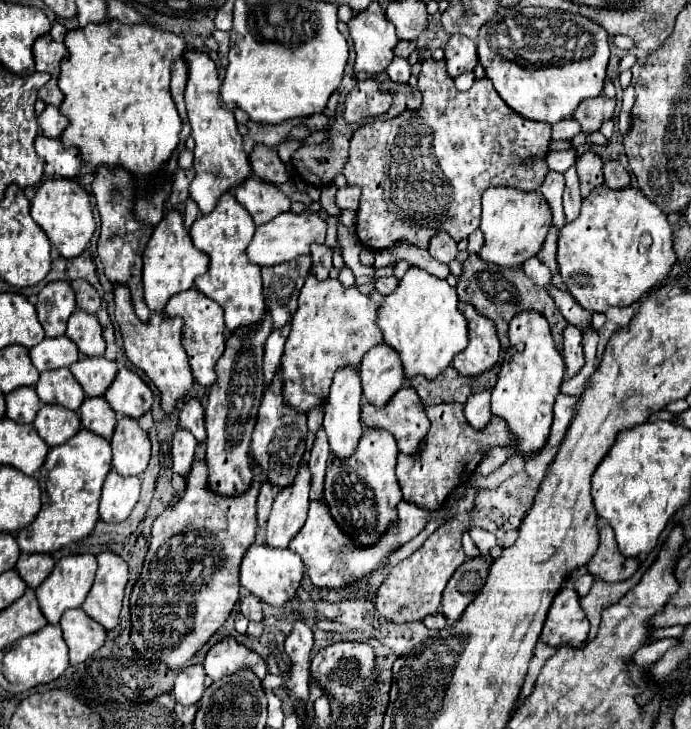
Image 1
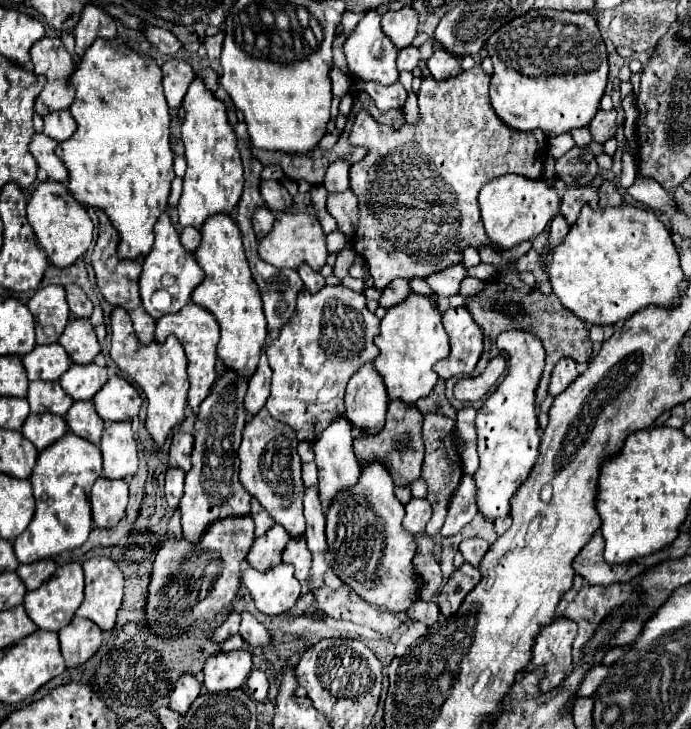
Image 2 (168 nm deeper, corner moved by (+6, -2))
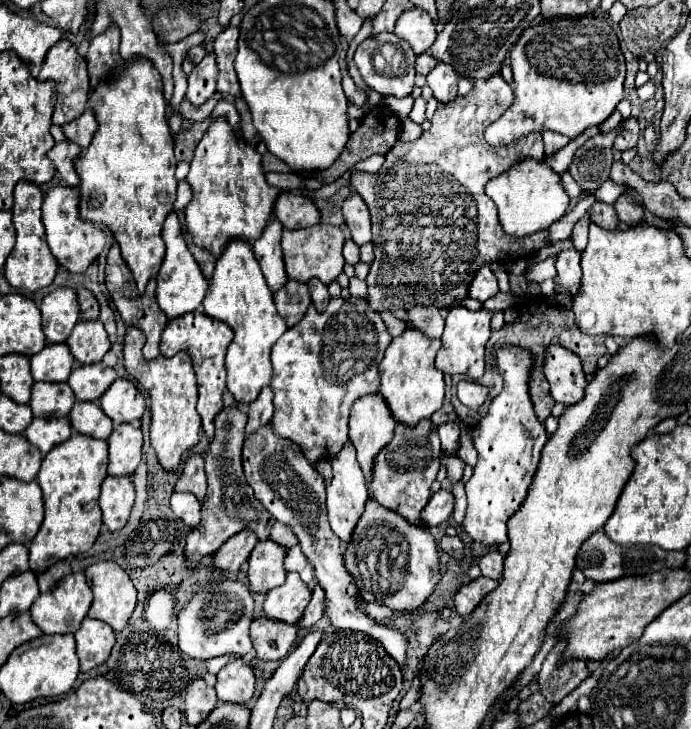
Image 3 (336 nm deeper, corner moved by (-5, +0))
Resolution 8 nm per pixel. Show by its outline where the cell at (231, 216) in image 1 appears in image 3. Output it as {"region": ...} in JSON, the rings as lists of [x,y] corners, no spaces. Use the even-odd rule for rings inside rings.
{"region":[[[230,240],[224,246],[220,258],[216,260],[216,268],[210,278],[210,288],[202,306],[208,316],[226,322],[234,330],[234,340],[230,342],[226,352],[226,386],[236,398],[236,402],[252,402],[258,392],[270,384],[270,350],[288,326],[280,320],[276,312],[272,290],[268,288],[258,260],[254,258],[254,252],[246,240]]]}

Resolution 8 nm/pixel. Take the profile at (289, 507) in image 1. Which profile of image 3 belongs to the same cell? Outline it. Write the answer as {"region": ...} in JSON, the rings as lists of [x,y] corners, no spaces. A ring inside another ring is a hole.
{"region":[[[262,540],[256,544],[248,560],[248,580],[252,592],[266,594],[268,590],[284,584],[284,558],[286,548],[276,544],[274,540]]]}

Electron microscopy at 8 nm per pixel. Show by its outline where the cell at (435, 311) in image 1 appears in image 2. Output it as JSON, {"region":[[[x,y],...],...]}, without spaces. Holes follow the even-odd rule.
{"region":[[[411,294],[405,302],[387,310],[375,346],[379,348],[379,356],[373,364],[383,378],[389,400],[399,398],[405,404],[415,404],[419,398],[425,398],[439,380],[431,366],[449,354],[449,338],[441,324],[441,310],[435,308],[429,298]]]}

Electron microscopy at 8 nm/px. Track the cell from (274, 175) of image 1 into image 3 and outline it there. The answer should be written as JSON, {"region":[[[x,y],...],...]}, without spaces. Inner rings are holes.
{"region":[[[282,192],[274,204],[274,214],[284,228],[308,228],[320,222],[320,212],[308,196]]]}

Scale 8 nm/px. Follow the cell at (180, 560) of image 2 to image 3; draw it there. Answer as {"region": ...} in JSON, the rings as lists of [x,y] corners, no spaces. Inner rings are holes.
{"region":[[[242,530],[236,536],[228,538],[218,552],[214,552],[212,556],[212,568],[216,572],[232,572],[236,574],[242,564],[248,562],[250,552],[254,550],[258,538],[252,530]]]}

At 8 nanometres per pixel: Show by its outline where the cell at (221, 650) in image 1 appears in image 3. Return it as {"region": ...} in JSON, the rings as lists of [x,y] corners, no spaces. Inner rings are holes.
{"region":[[[236,656],[218,672],[216,692],[222,702],[248,702],[256,688],[254,668],[246,658]]]}

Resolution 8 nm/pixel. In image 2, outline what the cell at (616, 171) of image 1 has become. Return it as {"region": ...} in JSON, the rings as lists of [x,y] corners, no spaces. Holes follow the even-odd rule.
{"region":[[[605,180],[599,188],[599,206],[621,206],[623,198],[617,192],[617,186],[609,180]]]}

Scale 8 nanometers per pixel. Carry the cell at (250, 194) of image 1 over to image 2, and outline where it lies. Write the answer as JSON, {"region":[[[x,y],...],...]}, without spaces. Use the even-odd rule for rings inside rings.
{"region":[[[261,206],[261,208],[255,210],[255,214],[253,214],[253,230],[255,230],[257,240],[261,240],[265,234],[269,234],[269,230],[273,228],[273,222],[275,222],[275,214],[269,208]]]}

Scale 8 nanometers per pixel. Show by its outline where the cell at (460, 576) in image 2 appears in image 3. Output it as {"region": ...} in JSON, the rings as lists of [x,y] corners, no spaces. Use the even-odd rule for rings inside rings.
{"region":[[[484,576],[462,584],[460,590],[454,594],[454,610],[456,610],[460,616],[466,618],[466,616],[478,606],[478,602],[480,602],[488,592],[492,592],[496,586],[498,586],[498,580],[484,578]]]}

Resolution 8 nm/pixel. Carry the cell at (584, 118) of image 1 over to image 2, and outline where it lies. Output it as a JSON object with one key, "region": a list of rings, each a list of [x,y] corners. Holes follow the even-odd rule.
{"region":[[[599,110],[595,114],[595,118],[591,120],[589,128],[591,128],[591,134],[593,134],[595,142],[599,142],[599,144],[607,142],[617,132],[617,112],[615,110],[611,110],[611,112]]]}

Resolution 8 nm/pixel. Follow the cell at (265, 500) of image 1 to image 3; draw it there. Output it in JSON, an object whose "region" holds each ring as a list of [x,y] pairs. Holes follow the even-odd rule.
{"region":[[[274,522],[272,530],[270,530],[270,538],[272,538],[274,542],[282,544],[284,548],[292,548],[294,544],[298,544],[296,534],[292,532],[292,528],[288,528],[288,526],[282,524],[282,522]]]}

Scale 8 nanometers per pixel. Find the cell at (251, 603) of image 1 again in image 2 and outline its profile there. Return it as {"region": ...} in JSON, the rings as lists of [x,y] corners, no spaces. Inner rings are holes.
{"region":[[[241,614],[241,628],[239,628],[239,636],[253,648],[263,648],[267,644],[271,644],[271,632],[255,620],[255,616],[251,614]]]}

